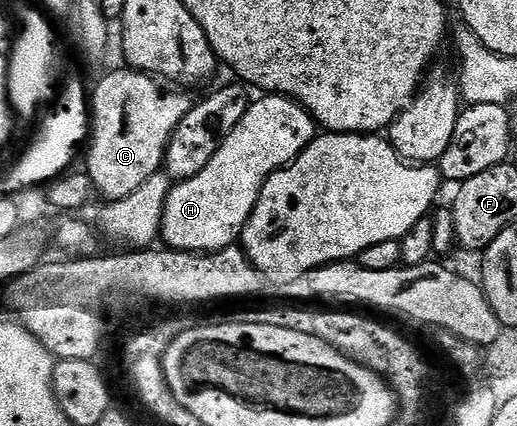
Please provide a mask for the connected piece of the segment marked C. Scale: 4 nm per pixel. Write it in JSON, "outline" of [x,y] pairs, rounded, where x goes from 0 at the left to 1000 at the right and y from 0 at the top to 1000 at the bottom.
{"outline":[[[234,157],[197,181],[178,209],[178,291],[162,404],[182,432],[184,455],[207,474],[230,472],[263,439],[286,430],[315,394],[333,308],[364,270],[371,244],[362,211],[315,195],[288,171]]]}

